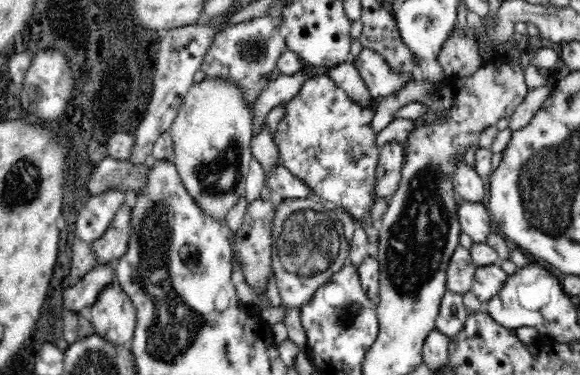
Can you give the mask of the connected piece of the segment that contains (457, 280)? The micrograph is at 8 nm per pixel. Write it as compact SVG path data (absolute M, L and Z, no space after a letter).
M456 247L446 268L447 288L460 295L471 290L476 267L468 248Z

